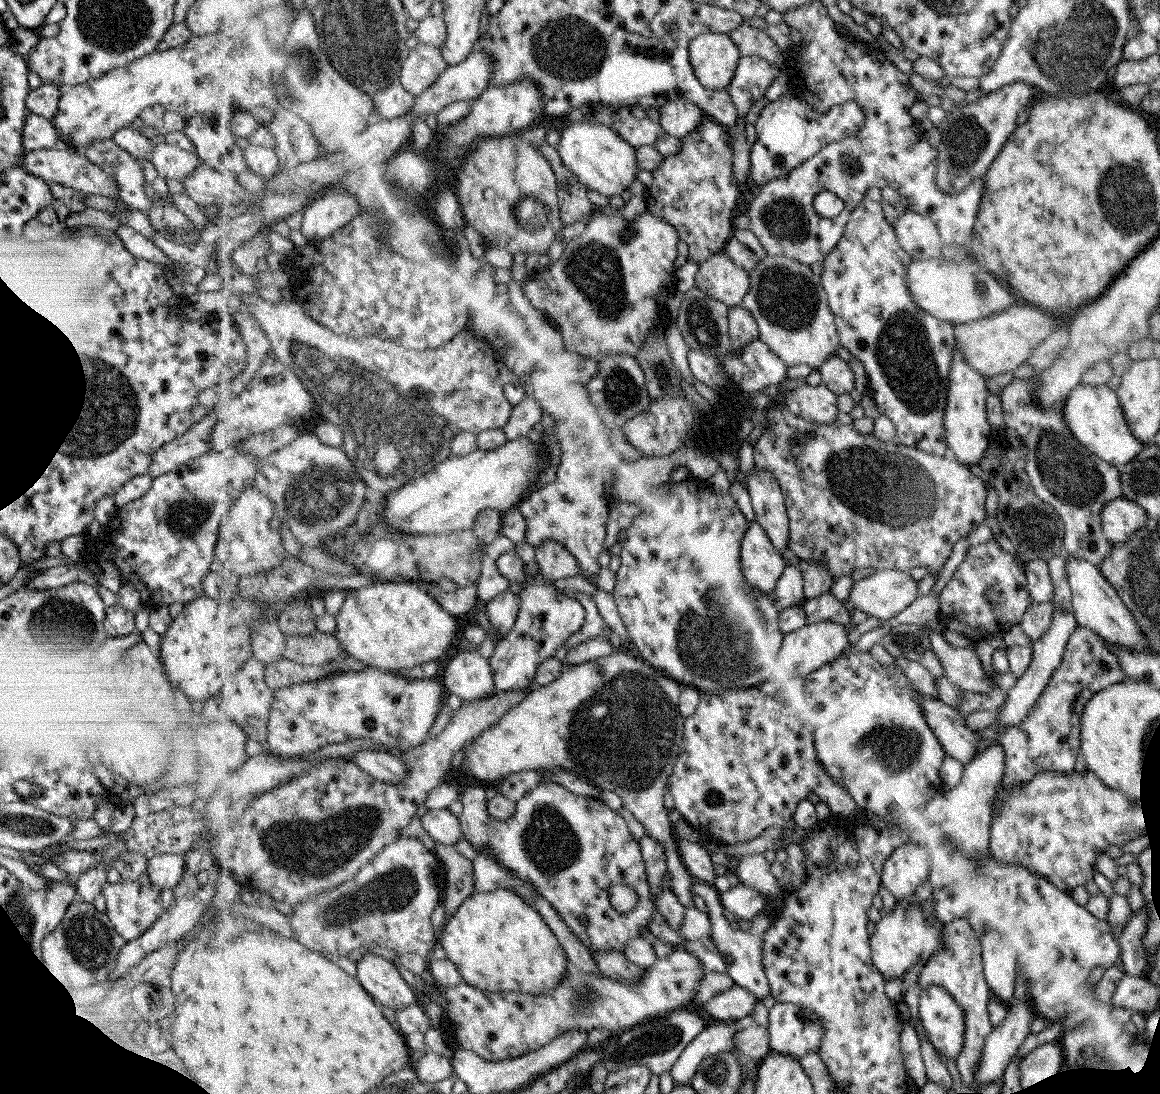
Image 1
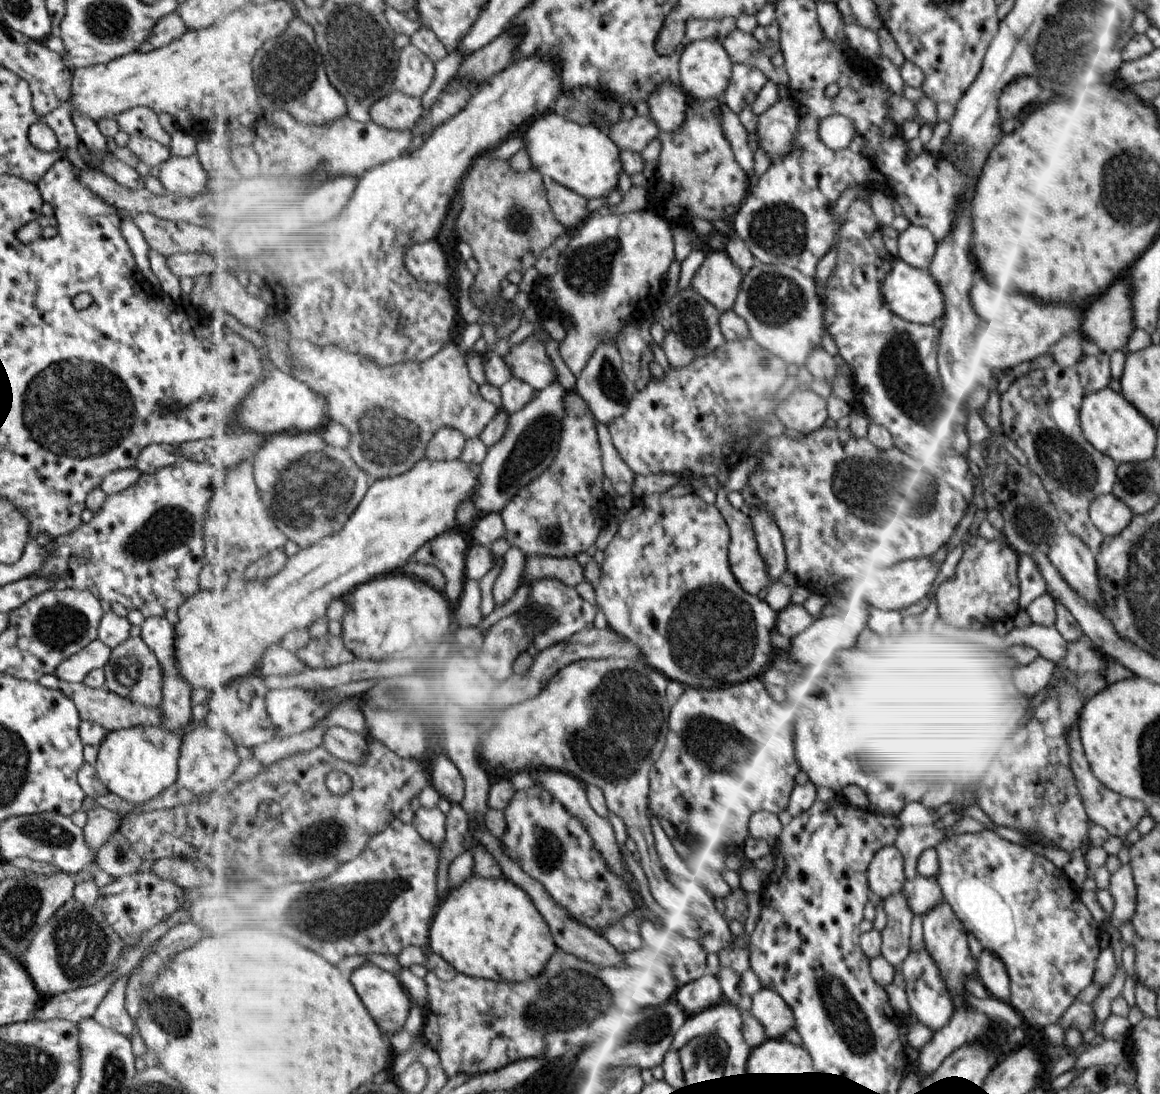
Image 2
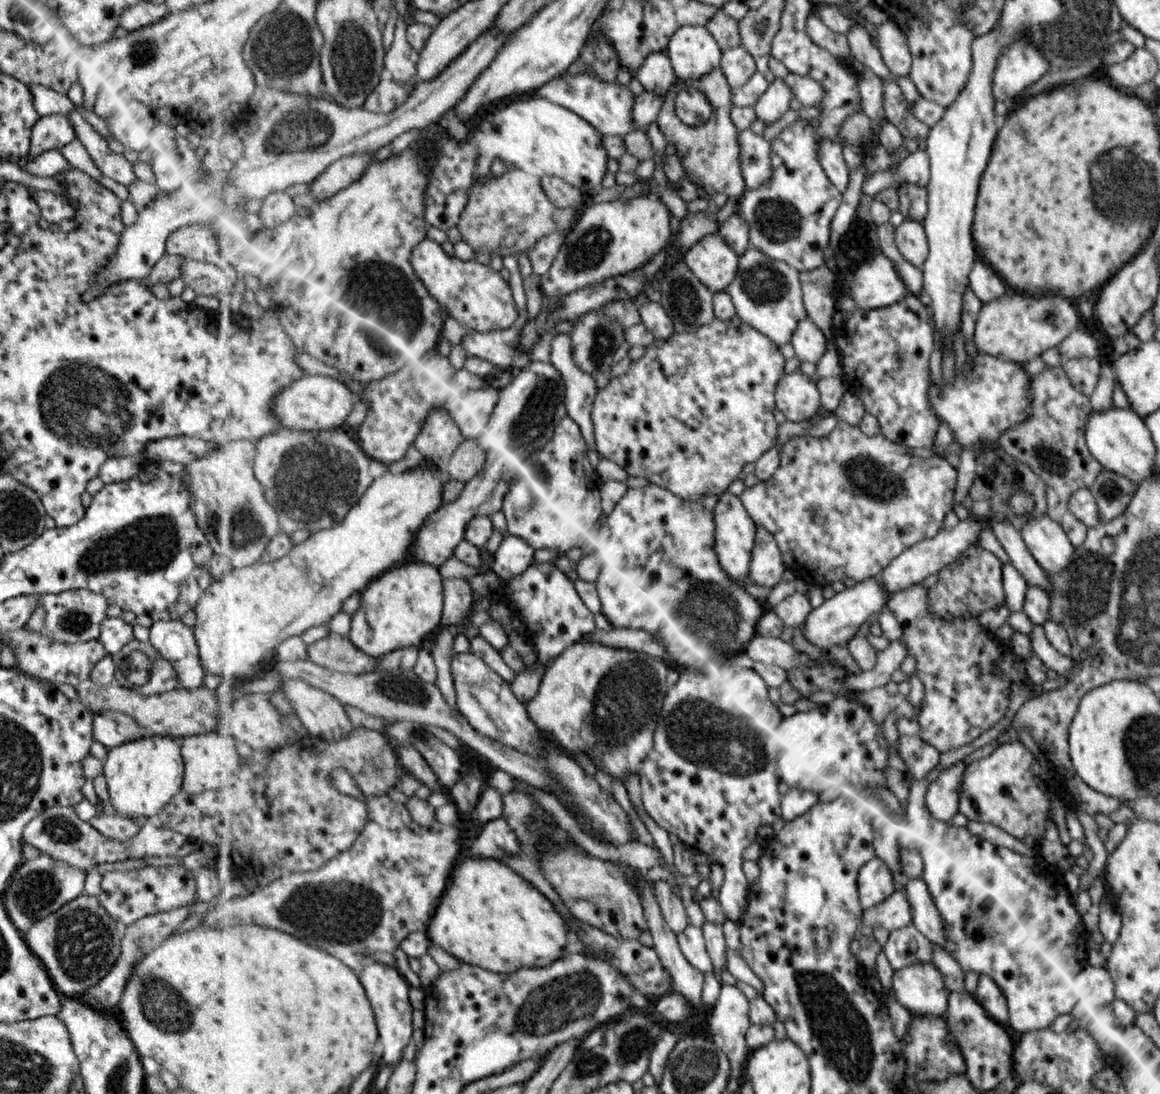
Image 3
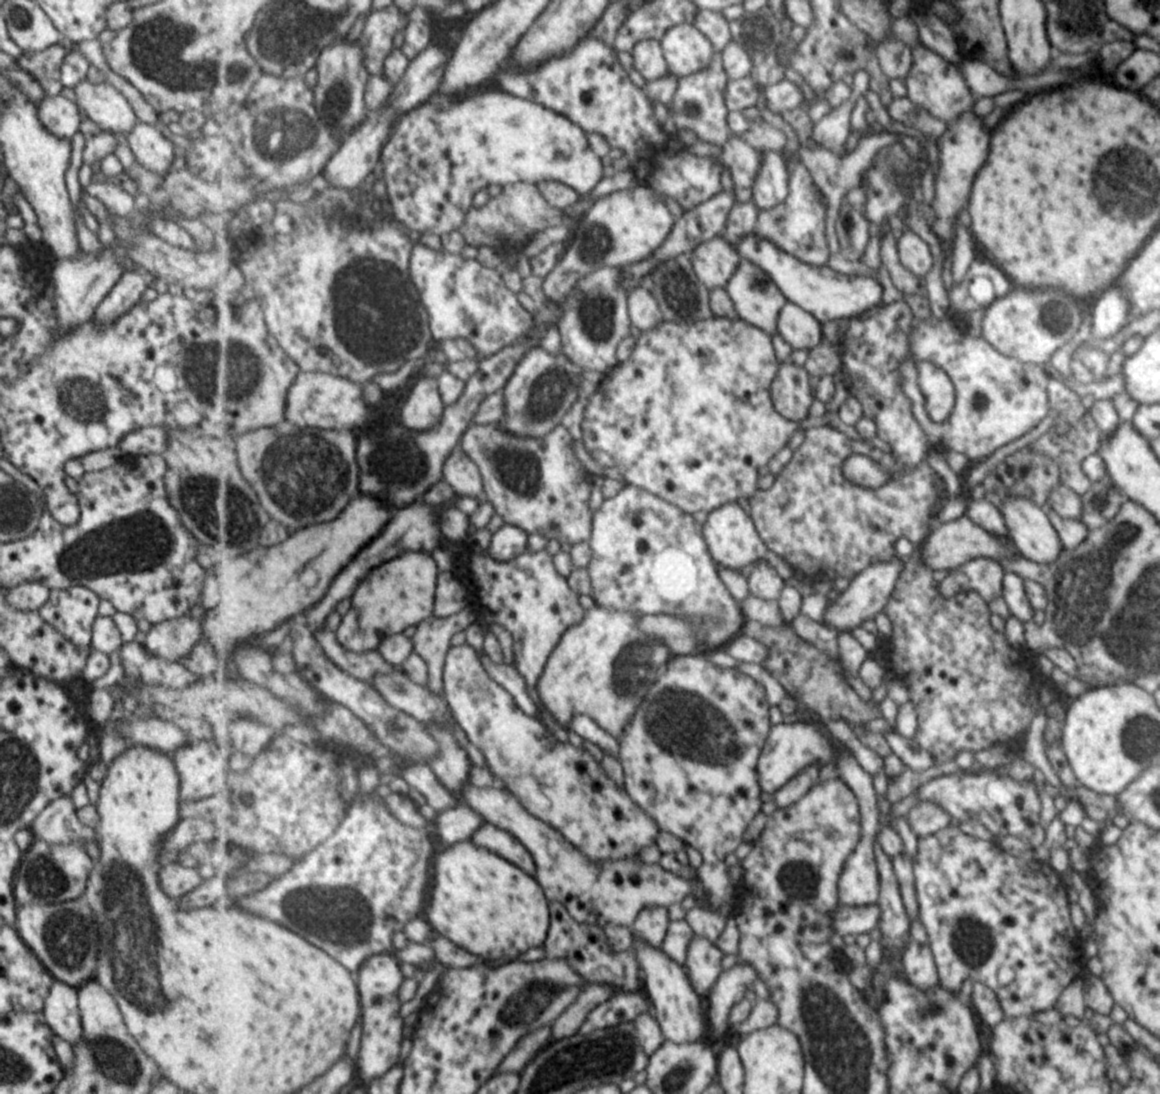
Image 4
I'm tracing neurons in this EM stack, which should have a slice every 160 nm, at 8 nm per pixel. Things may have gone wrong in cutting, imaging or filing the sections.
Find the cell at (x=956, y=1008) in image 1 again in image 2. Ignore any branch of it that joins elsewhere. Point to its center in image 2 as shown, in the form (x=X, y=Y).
(x=928, y=996)

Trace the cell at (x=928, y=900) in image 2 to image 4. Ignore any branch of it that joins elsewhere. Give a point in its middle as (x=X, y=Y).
(x=853, y=921)

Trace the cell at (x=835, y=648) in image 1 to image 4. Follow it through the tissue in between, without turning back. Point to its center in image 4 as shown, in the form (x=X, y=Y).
(x=868, y=594)

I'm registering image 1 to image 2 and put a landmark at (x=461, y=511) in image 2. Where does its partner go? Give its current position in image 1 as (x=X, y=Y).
(x=467, y=508)

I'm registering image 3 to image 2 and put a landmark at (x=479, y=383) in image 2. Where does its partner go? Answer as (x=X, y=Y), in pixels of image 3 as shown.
(x=478, y=374)

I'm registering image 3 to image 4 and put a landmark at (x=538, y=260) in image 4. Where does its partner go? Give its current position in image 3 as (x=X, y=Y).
(x=534, y=257)

